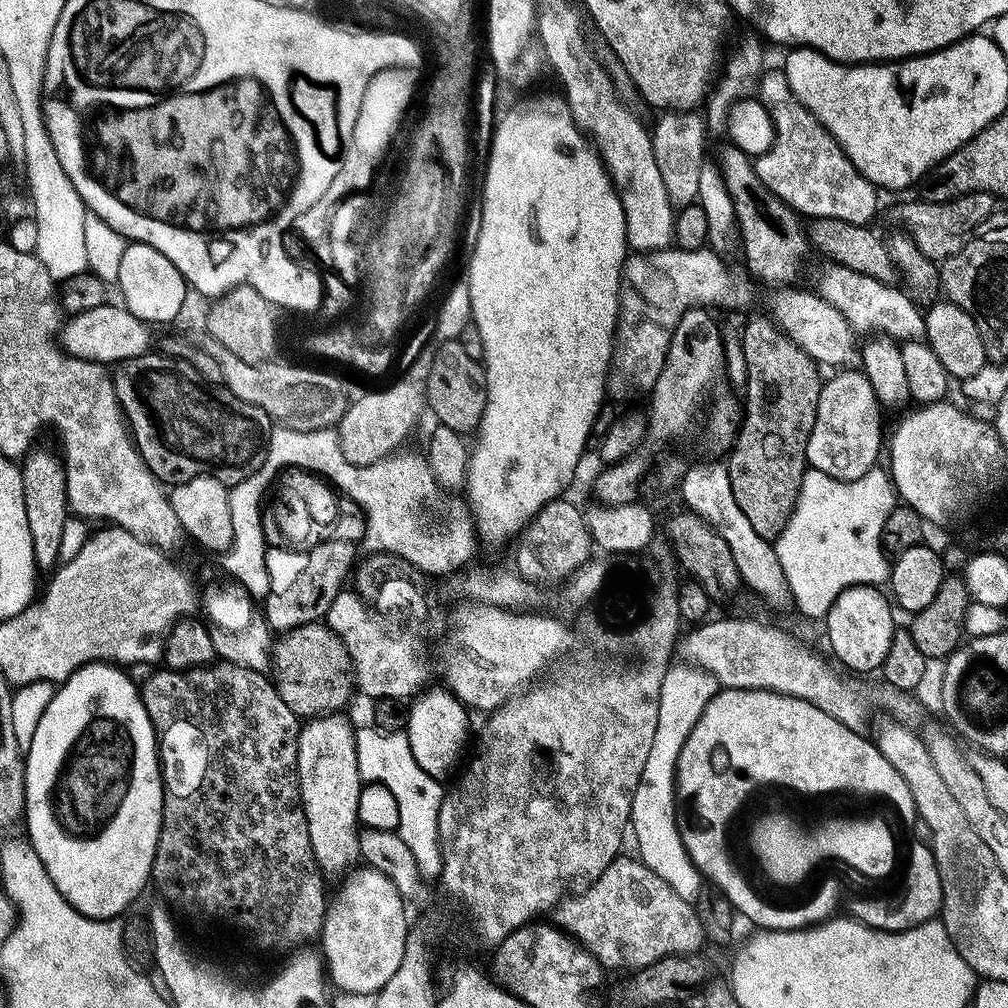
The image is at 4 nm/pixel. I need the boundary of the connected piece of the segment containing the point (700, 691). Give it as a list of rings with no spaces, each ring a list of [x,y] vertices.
[[[676,666],[669,667],[668,673],[664,676],[664,681],[660,687],[660,701],[658,702],[658,730],[654,734],[654,746],[650,746],[650,758],[646,758],[646,770],[642,770],[642,778],[638,782],[638,790],[634,794],[632,799],[632,815],[630,817],[630,832],[631,835],[636,835],[636,848],[639,859],[644,862],[651,861],[651,856],[678,856],[678,858],[684,856],[684,843],[680,837],[680,825],[678,823],[678,805],[676,803],[676,763],[678,758],[682,754],[682,746],[686,742],[686,738],[690,738],[690,730],[694,730],[694,726],[698,722],[698,718],[702,718],[702,710],[706,710],[706,706],[709,702],[715,698],[718,685],[716,679],[709,674],[709,672],[703,671],[695,666],[684,666],[688,668],[676,668]]]

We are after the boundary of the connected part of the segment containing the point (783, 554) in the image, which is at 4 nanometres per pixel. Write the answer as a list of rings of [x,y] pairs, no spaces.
[[[883,467],[872,468],[857,480],[835,480],[830,474],[822,474],[822,470],[813,468],[805,471],[790,522],[774,541],[782,574],[786,574],[786,582],[792,591],[795,611],[812,620],[823,621],[842,590],[856,588],[859,584],[880,586],[887,581],[890,560],[880,543],[880,535],[886,518],[890,518],[897,506],[898,493],[891,475]]]

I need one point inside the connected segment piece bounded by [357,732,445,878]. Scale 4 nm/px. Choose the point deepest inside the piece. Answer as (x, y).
(385, 769)

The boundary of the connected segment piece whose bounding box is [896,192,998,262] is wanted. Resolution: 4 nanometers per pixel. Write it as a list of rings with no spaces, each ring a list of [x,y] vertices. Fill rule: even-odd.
[[[975,192],[969,196],[960,196],[950,202],[915,202],[916,204],[900,204],[896,208],[896,216],[900,219],[899,227],[907,232],[908,237],[926,254],[926,258],[942,262],[971,240],[980,224],[997,211],[997,197],[989,192]]]

